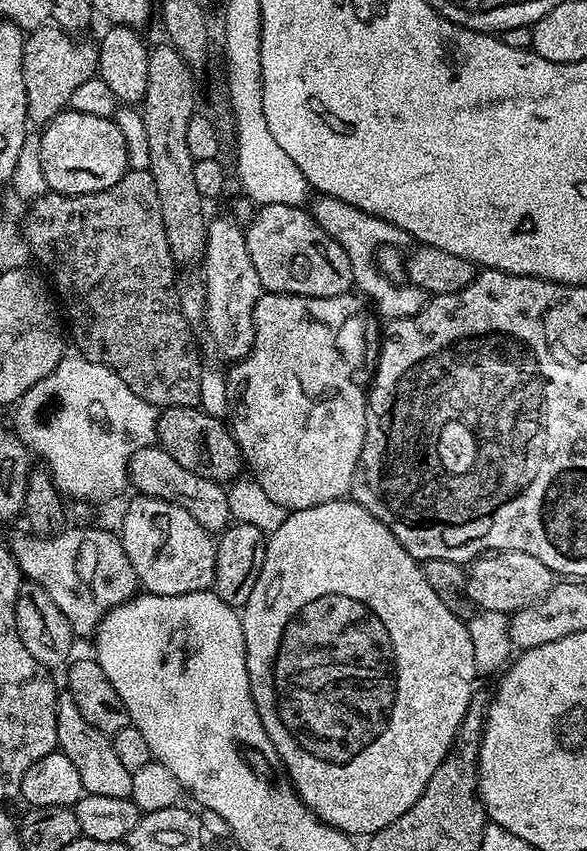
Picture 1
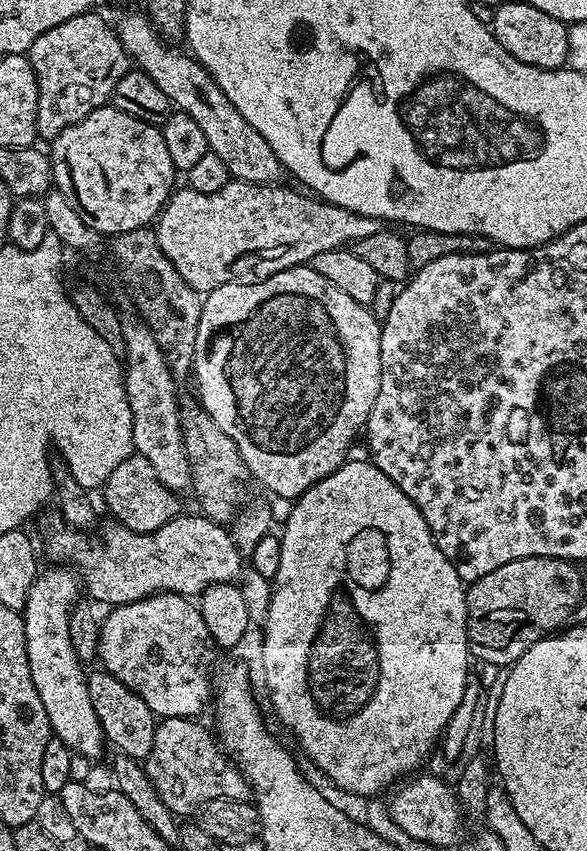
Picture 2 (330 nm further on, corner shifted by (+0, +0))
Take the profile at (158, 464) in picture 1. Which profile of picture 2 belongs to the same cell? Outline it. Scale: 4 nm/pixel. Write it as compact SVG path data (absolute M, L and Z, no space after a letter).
M135 454L128 456L110 474L110 478L103 481L104 504L115 523L126 526L135 532L153 532L166 526L174 517L181 515L180 500L175 491L166 487L154 474L154 466L146 462L146 458Z

